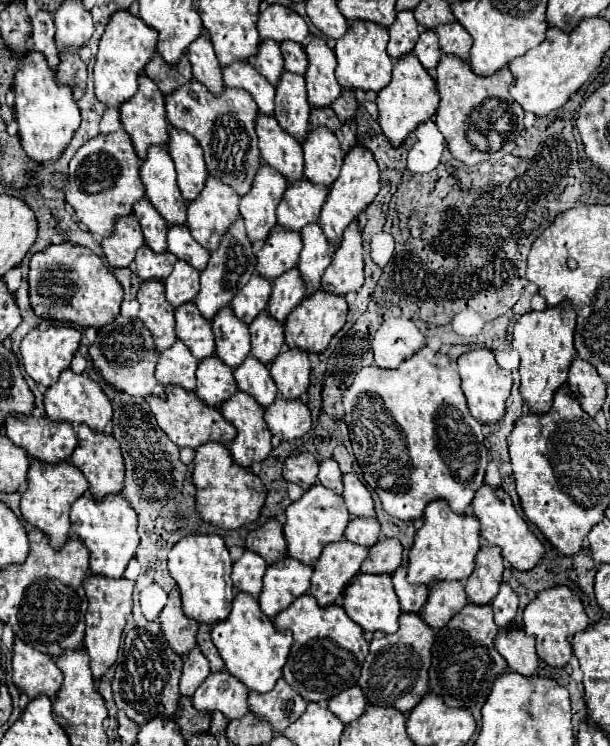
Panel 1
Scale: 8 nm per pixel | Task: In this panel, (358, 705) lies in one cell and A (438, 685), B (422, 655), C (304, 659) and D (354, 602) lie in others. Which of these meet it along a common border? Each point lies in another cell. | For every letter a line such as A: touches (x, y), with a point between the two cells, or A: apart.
A: apart
B: touches (363, 693)
C: touches (342, 691)
D: apart

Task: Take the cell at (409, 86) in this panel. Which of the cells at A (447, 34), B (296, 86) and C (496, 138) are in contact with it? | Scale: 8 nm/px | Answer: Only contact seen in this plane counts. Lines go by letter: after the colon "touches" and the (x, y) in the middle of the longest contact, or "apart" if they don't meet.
A: apart
B: apart
C: touches (438, 94)

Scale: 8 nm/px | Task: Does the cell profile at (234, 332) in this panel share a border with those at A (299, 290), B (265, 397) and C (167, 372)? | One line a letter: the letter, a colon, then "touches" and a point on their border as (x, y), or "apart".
A: apart
B: touches (241, 362)
C: apart

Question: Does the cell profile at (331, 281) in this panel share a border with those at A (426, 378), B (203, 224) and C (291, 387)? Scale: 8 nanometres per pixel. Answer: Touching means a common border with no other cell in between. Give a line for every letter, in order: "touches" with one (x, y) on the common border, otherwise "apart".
A: apart
B: apart
C: apart

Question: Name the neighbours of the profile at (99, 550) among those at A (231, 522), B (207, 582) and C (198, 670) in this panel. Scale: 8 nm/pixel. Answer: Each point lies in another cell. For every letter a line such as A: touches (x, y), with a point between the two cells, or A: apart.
A: apart
B: apart
C: apart

